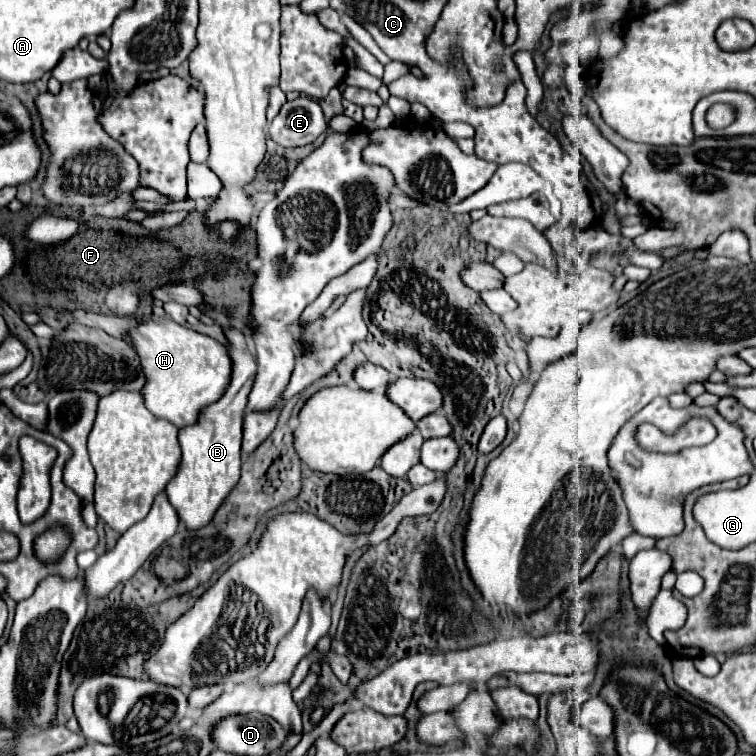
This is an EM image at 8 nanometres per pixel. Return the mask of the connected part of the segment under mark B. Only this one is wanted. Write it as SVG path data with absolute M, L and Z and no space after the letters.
M220 324L220 326L222 326L222 334L228 340L226 348L232 360L232 374L228 388L220 400L202 408L194 424L178 430L182 460L176 470L178 474L174 474L174 478L166 486L168 500L178 510L180 522L192 530L202 528L206 522L210 522L222 500L228 496L228 492L234 488L234 484L240 478L242 422L244 422L244 410L248 406L248 394L256 378L256 356L250 348L246 334L232 324Z

